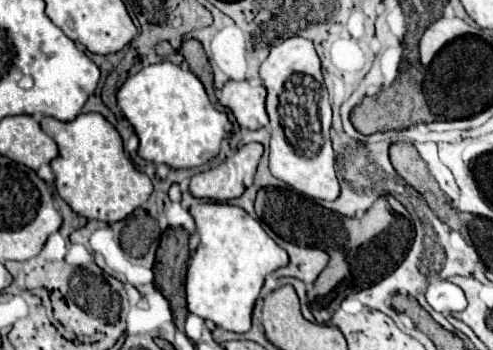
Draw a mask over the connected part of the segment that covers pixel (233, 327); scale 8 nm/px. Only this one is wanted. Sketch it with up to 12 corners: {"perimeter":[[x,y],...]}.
{"perimeter":[[191,207],[187,308],[251,329],[265,275],[289,263],[241,207]]}

